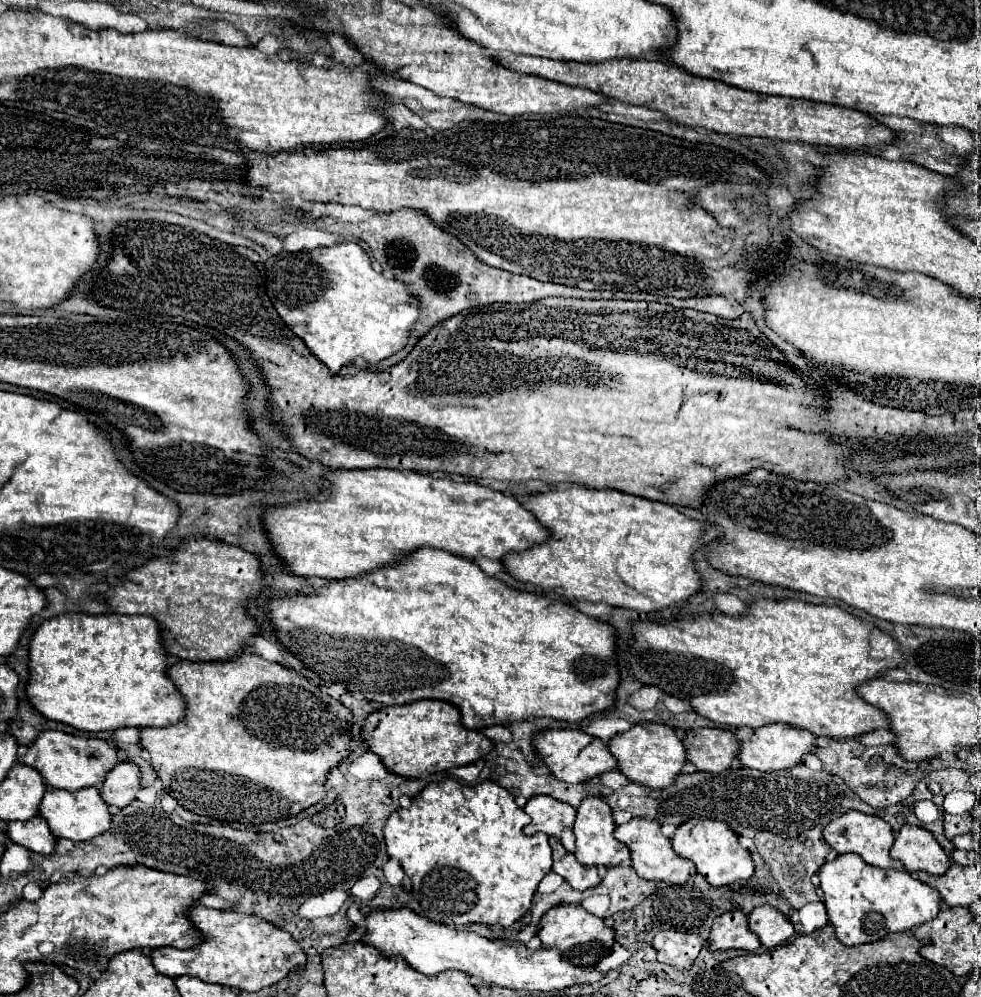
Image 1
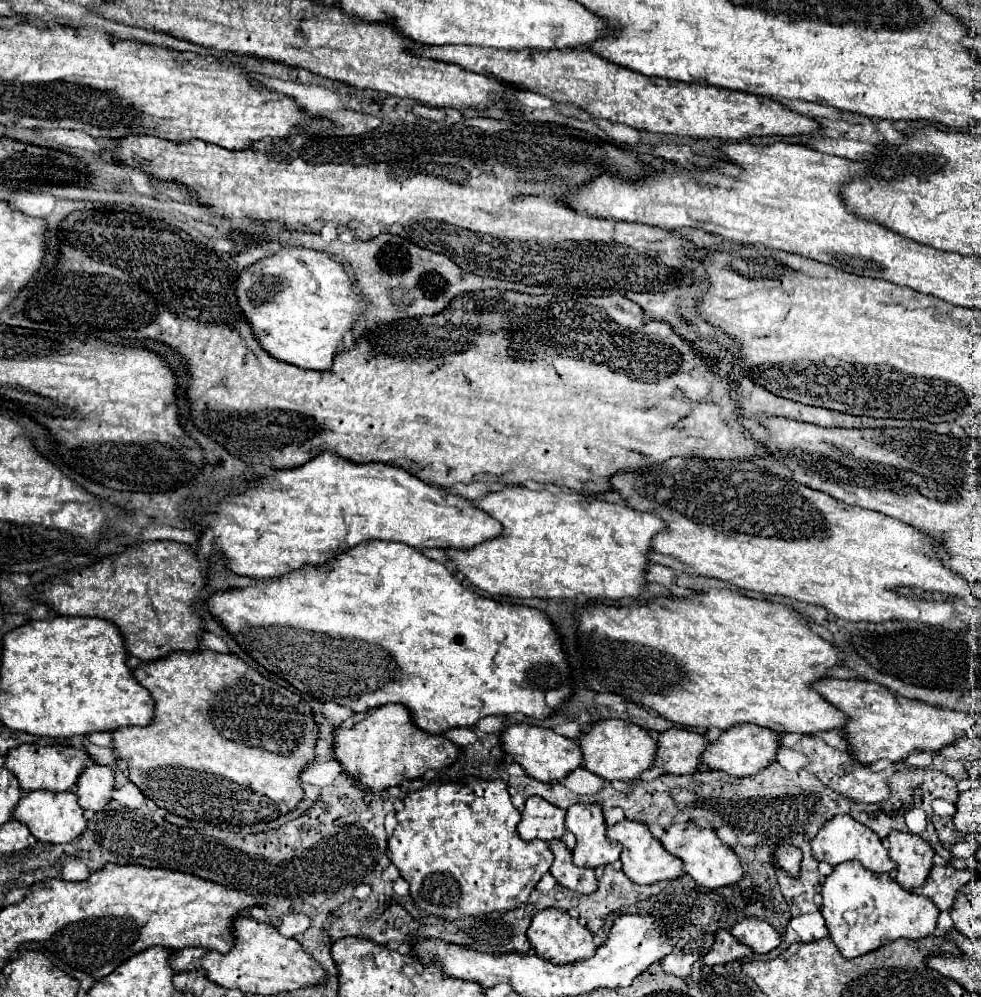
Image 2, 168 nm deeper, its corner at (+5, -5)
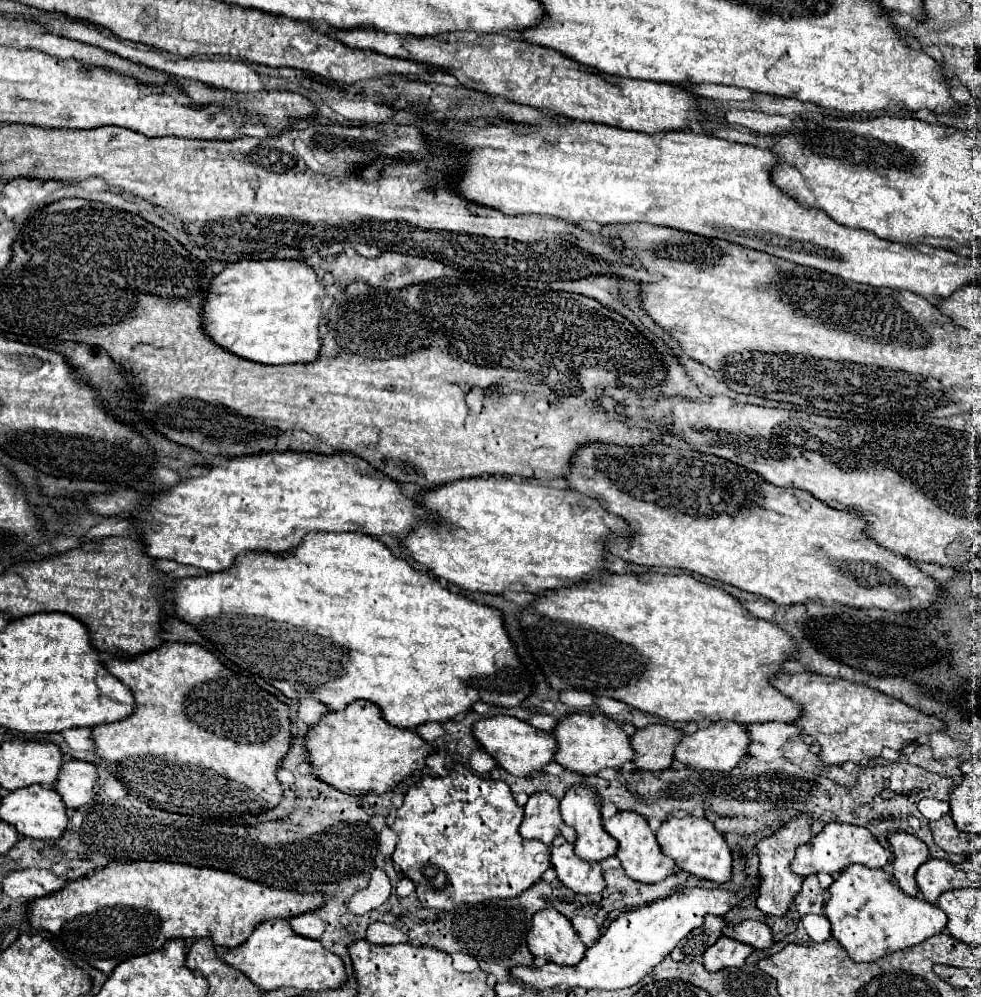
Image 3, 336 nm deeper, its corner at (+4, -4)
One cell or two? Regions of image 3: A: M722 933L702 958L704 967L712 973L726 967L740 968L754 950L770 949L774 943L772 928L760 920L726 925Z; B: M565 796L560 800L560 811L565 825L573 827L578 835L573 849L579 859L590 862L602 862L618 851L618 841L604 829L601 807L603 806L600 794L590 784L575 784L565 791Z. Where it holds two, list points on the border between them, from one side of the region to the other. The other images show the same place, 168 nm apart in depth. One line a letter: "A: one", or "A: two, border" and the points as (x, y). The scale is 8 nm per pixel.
A: two, border (723, 934), (745, 942), (754, 949)
B: one

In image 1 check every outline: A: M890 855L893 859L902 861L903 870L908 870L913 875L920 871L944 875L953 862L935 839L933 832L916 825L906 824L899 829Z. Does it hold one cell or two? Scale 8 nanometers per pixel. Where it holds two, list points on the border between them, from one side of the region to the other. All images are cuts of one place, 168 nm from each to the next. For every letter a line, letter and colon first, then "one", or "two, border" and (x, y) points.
A: one

